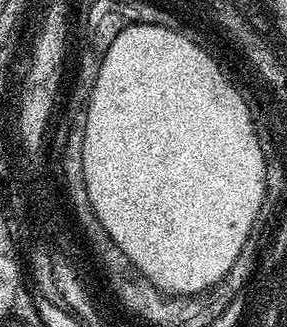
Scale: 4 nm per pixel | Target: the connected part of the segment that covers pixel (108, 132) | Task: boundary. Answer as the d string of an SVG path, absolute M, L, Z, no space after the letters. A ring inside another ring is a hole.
M139 23L139 24L129 24L129 25L128 25L128 27L126 27L126 28L124 28L124 29L123 29L123 30L122 30L122 34L118 34L118 38L114 38L114 39L113 39L113 40L112 40L112 41L111 41L111 42L110 42L110 46L109 46L109 47L108 47L108 48L107 48L107 49L106 49L106 51L104 51L104 52L103 52L103 60L102 60L102 62L101 62L101 68L100 68L100 70L99 70L99 74L98 74L98 76L97 76L97 82L96 82L96 85L95 85L95 86L93 86L93 87L94 87L94 89L96 89L96 104L93 104L93 109L92 109L92 121L91 121L91 122L90 122L90 129L89 129L89 136L88 136L88 149L87 149L87 155L86 155L86 156L85 156L85 163L86 163L86 165L87 165L87 173L88 173L88 188L91 188L91 196L92 196L92 201L93 201L93 203L94 203L94 204L95 204L95 205L96 205L96 211L97 211L97 212L99 212L99 214L100 214L100 218L101 218L101 219L102 219L102 221L104 221L104 224L107 224L107 228L108 228L108 230L109 230L109 232L112 232L112 236L114 236L114 237L115 237L115 238L116 238L116 240L119 240L119 244L121 244L121 245L123 245L123 247L124 247L124 251L125 251L125 252L128 252L128 253L131 253L131 258L132 258L132 260L135 260L135 261L136 261L136 264L138 264L138 265L140 265L140 268L143 268L143 269L144 269L144 272L147 272L147 273L148 273L148 276L152 276L152 280L156 280L156 284L164 284L164 288L172 288L172 292L192 292L192 288L203 288L203 289L204 289L204 290L205 290L205 291L206 291L206 293L207 293L207 292L208 292L208 291L209 291L209 290L212 290L212 289L214 289L214 288L213 288L213 287L214 287L214 286L216 286L216 287L217 287L217 285L219 285L219 284L220 284L220 283L221 283L221 281L220 281L220 272L224 272L224 268L228 268L228 264L232 264L232 256L236 256L236 252L240 252L240 240L244 240L244 232L248 232L248 224L252 224L252 216L256 216L256 204L260 204L260 148L256 148L256 136L252 136L252 125L251 125L251 124L248 124L248 112L244 112L244 104L240 104L240 97L239 97L239 96L236 96L236 92L232 92L232 88L228 88L228 77L227 77L227 76L225 76L225 73L224 73L224 71L223 71L223 69L221 69L221 70L219 70L219 72L216 72L216 70L217 70L217 68L218 68L218 67L219 67L219 65L217 65L217 64L216 64L216 62L215 62L215 58L214 58L214 57L212 57L212 56L211 56L211 54L210 54L210 53L207 53L207 52L206 52L206 50L204 50L204 49L202 49L202 50L201 50L201 51L200 51L200 52L196 52L196 49L198 49L198 47L199 47L199 46L197 46L197 45L196 45L196 44L195 44L195 43L194 43L194 42L192 42L192 41L191 41L191 40L189 40L189 38L184 38L184 37L183 37L183 36L182 36L182 34L180 34L180 33L176 33L176 32L175 32L175 31L174 31L174 30L172 30L172 29L170 29L170 28L164 28L164 27L163 27L163 26L162 26L162 25L148 25L148 24L140 24L140 23Z

